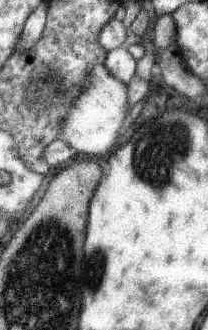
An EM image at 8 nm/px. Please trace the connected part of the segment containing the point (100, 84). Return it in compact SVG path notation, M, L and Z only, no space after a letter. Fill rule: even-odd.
M94 64L89 69L89 82L85 83L83 90L69 103L65 116L61 119L59 137L72 149L78 157L88 155L104 155L106 149L114 143L116 131L129 109L124 103L126 99L126 84L114 79L104 64Z

